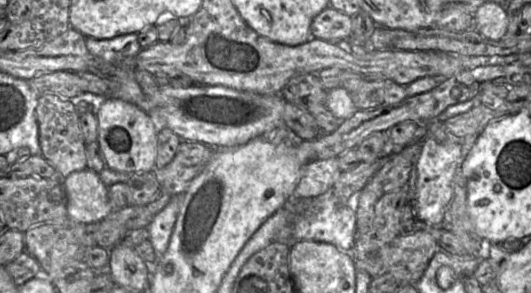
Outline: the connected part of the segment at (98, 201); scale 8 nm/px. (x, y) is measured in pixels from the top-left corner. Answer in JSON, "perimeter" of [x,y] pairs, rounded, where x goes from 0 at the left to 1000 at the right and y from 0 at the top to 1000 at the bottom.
{"perimeter":[[[162,573],[115,614],[130,744],[156,765],[175,765],[215,720],[203,669],[203,638],[177,584]]]}

